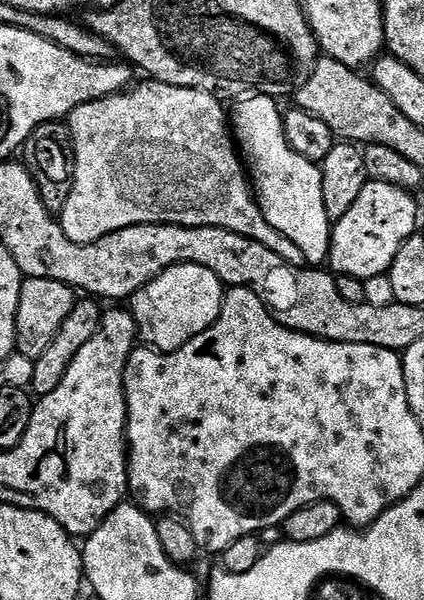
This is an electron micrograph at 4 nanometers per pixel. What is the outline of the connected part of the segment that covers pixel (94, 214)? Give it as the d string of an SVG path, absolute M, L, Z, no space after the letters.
M157 81L142 82L146 83L140 84L139 82L118 94L108 95L103 99L80 105L68 116L70 136L74 142L74 184L72 194L69 195L64 209L60 212L60 222L67 237L77 243L95 243L108 237L108 233L116 233L120 229L128 229L132 225L144 225L145 223L171 223L185 227L223 227L232 233L240 233L252 241L260 241L260 245L272 249L272 253L284 257L284 261L288 261L293 267L307 266L304 253L300 253L300 249L296 249L296 245L292 245L288 237L276 233L276 229L272 229L272 225L264 221L264 213L258 208L258 200L254 198L250 176L236 146L231 124L228 122L228 111L221 107L223 104L219 96L209 95L206 91L195 87L177 87Z

